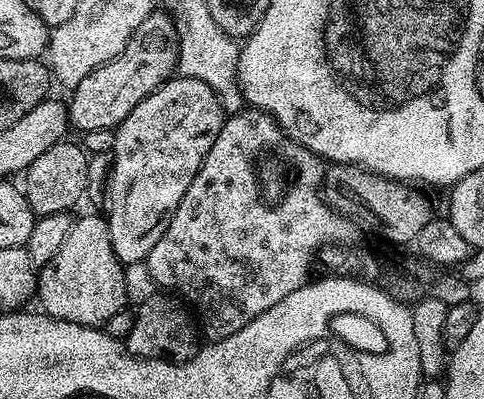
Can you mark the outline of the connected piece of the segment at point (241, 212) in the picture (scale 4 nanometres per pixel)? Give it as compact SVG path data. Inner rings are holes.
M244 108L239 113L230 115L224 121L221 132L217 132L217 140L213 140L213 148L209 148L209 156L205 156L197 176L193 176L193 184L189 184L189 192L185 192L185 196L181 196L181 204L177 204L177 212L173 212L173 220L169 220L169 228L165 228L165 236L161 236L161 240L157 240L157 244L153 244L153 252L149 252L149 256L145 259L156 287L167 292L174 292L180 299L190 303L193 310L193 305L195 305L196 311L194 310L194 313L201 323L201 334L204 339L219 342L225 336L233 336L233 332L241 332L241 328L245 328L245 324L249 324L249 320L261 316L261 312L273 308L273 304L277 304L277 300L285 300L285 296L289 296L289 292L297 292L297 288L301 288L308 282L310 274L307 273L311 270L311 260L313 262L316 259L320 248L328 241L328 239L326 240L327 233L338 222L341 222L340 215L336 214L324 202L322 195L313 194L313 190L321 190L324 169L324 159L318 158L313 152L309 152L309 148L305 148L305 154L303 154L303 146L283 133L275 120L270 118L268 114L264 114L262 110ZM263 144L265 144L265 152L273 152L273 162L277 162L277 166L279 166L279 172L277 172L279 174L279 188L275 188L275 190L281 190L281 192L285 190L283 202L279 202L279 200L275 204L267 202L267 208L261 206L259 190L257 190L257 182L255 182L255 174L253 174L253 154L255 152L259 154Z

